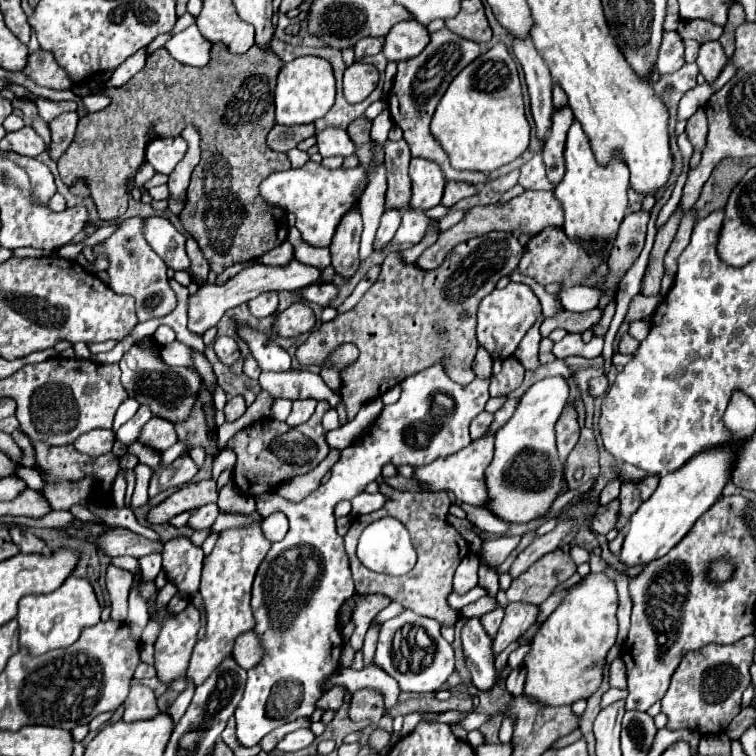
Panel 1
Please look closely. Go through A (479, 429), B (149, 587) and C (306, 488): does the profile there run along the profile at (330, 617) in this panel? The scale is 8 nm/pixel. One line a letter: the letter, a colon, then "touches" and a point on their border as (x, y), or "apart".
A: touches (470, 424)
B: apart
C: touches (299, 501)

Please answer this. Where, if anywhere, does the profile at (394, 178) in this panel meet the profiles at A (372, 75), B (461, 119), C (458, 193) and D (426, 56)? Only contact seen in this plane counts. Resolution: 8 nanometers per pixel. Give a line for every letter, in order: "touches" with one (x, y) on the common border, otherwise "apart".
A: apart
B: apart
C: apart
D: touches (408, 146)

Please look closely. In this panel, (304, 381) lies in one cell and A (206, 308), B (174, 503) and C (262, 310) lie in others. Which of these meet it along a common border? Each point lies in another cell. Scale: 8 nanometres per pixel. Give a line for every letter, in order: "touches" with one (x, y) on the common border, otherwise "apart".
A: apart
B: apart
C: apart

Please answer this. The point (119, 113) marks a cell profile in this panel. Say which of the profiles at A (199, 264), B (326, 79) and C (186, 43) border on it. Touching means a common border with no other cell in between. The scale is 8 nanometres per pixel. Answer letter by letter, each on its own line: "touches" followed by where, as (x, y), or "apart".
A: touches (200, 249)
B: touches (273, 94)
C: touches (188, 64)

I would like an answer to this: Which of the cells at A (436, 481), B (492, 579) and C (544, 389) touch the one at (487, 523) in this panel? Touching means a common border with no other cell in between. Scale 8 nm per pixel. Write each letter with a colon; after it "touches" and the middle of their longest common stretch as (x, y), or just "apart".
A: touches (474, 505)
B: apart
C: touches (498, 516)

